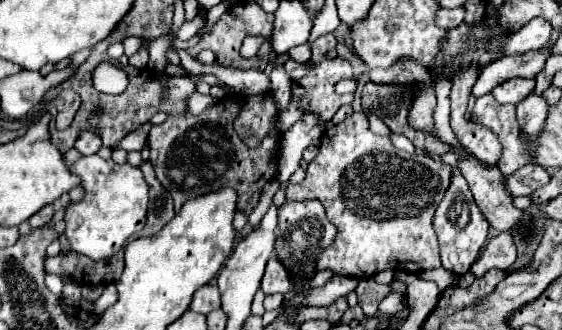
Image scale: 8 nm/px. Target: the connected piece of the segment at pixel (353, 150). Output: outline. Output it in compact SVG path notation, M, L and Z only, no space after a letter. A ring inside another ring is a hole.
M353 112L341 124L329 126L321 136L319 154L309 162L307 176L301 184L289 184L285 188L287 200L319 198L327 210L329 222L337 228L339 248L325 248L317 258L317 272L331 270L333 274L371 278L383 270L405 270L423 272L441 266L437 234L433 232L431 220L437 204L443 200L445 188L449 186L451 166L435 162L425 154L407 154L397 150L389 138L377 136L369 130L363 112Z

